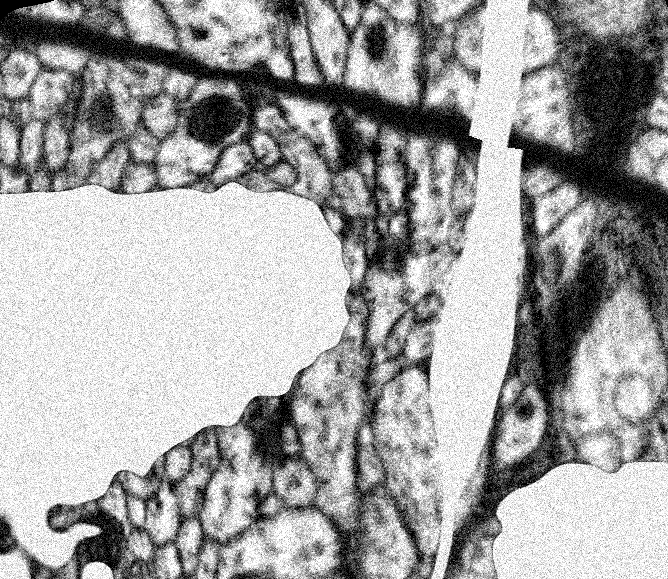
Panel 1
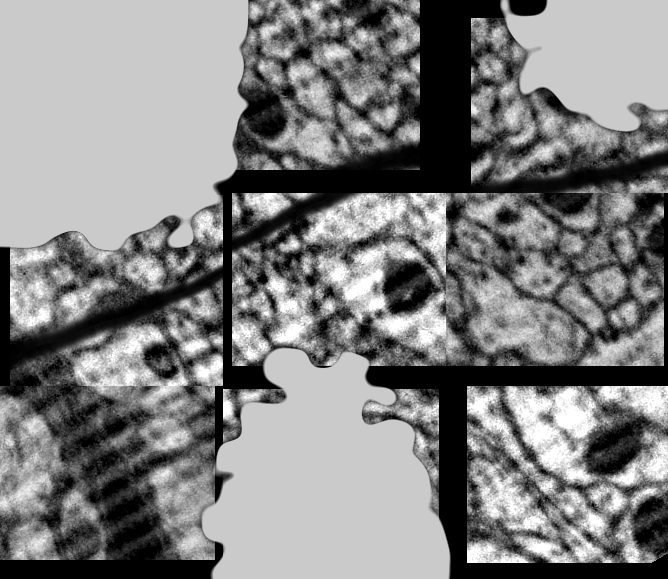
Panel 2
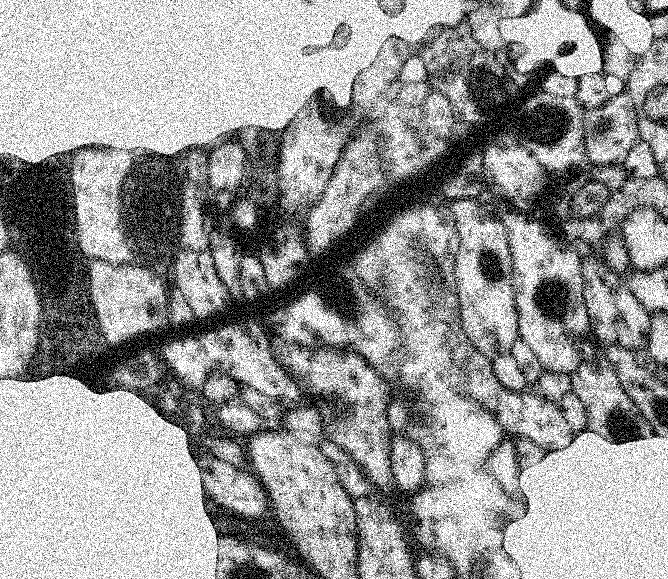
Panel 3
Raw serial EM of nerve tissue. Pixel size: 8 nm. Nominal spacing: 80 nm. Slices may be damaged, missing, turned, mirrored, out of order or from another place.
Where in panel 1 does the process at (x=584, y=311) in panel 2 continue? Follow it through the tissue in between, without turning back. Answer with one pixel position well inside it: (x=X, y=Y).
(x=189, y=538)

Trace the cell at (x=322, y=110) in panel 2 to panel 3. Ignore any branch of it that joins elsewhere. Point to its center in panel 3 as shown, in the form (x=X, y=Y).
(x=437, y=111)

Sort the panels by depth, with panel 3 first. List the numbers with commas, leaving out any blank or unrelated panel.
3, 1, 2

